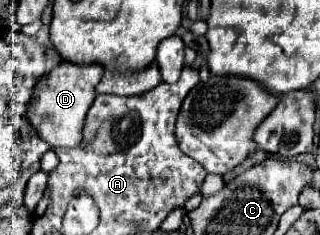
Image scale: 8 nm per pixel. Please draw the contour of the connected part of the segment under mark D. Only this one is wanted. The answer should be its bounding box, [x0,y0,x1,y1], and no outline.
[27,61,103,147]

